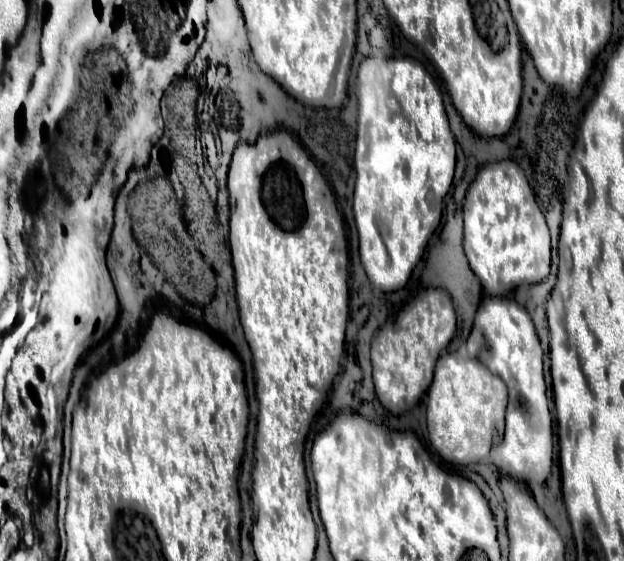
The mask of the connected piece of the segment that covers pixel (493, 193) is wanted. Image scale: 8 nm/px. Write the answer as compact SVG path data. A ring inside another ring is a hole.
M511 159L491 163L477 173L465 195L463 219L465 219L465 255L487 295L507 295L521 283L537 283L549 275L551 235L523 169Z

